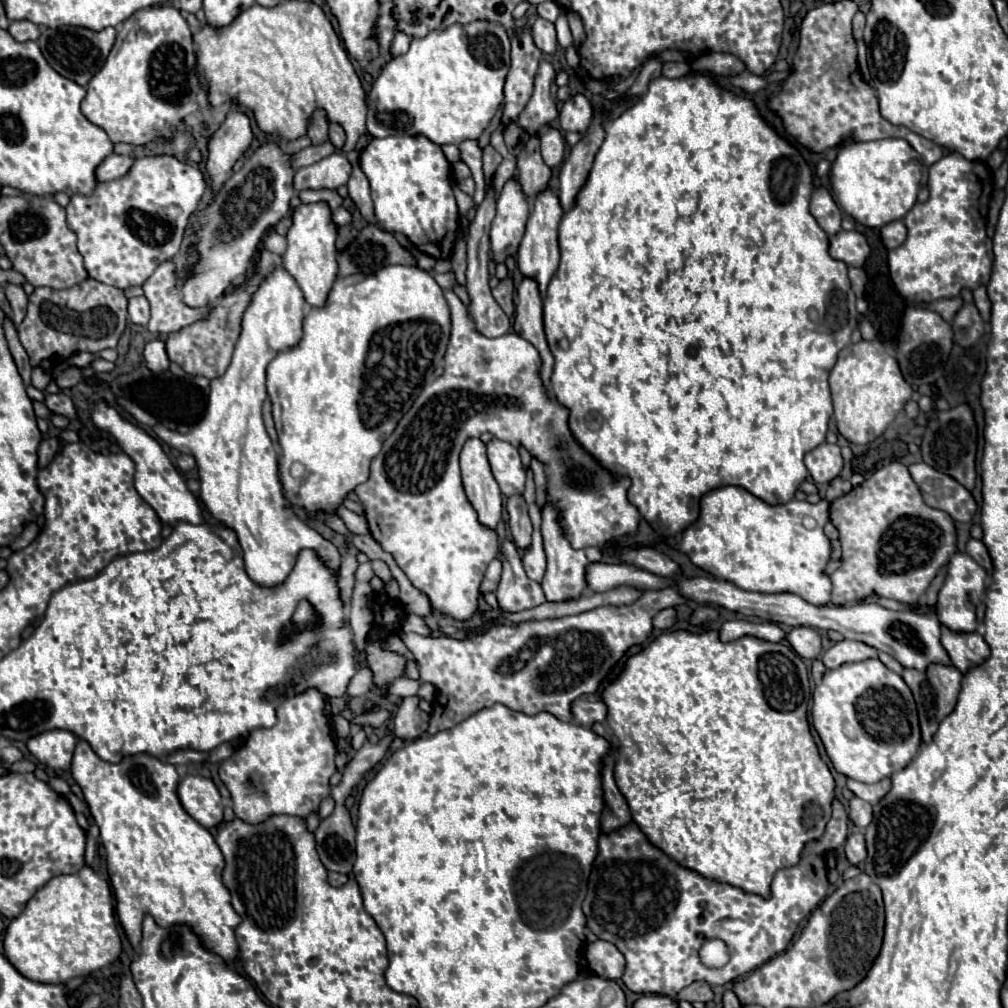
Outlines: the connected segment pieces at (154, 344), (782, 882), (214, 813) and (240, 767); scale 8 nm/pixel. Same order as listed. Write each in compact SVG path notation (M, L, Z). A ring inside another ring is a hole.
M153 337L147 345L145 345L145 361L147 361L147 367L153 371L153 373L161 373L161 371L167 371L169 369L169 357L167 357L167 351L165 351L165 341L163 337Z
M839 801L833 803L833 817L827 825L827 831L821 841L809 843L803 851L803 859L799 865L789 869L779 869L775 873L771 885L771 899L763 899L759 895L745 893L737 887L717 883L679 867L671 861L661 849L649 843L649 839L641 833L635 823L629 823L617 833L601 835L599 839L599 855L593 861L587 897L583 901L583 913L587 917L587 927L605 941L611 941L625 955L625 973L623 983L629 991L637 995L667 995L677 997L681 989L691 985L693 981L707 981L709 985L725 985L729 981L739 979L741 975L761 967L771 957L779 955L787 949L791 939L795 937L799 923L825 899L827 895L827 867L825 853L833 847L839 847L847 839L847 813ZM709 939L721 939L729 949L729 963L725 967L713 969L701 963L699 949Z
M187 775L179 783L179 801L185 811L203 827L211 829L223 821L223 803L217 787L211 779L199 775Z
M309 687L299 695L285 699L277 707L277 723L271 729L255 729L249 733L243 747L239 747L219 767L219 777L231 793L235 817L249 825L267 821L273 815L295 815L307 819L311 813L319 815L319 805L331 795L329 777L335 773L337 743L331 721L325 715L325 695L317 687Z

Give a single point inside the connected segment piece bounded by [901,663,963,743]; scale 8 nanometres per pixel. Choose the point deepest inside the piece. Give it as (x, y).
(935, 690)

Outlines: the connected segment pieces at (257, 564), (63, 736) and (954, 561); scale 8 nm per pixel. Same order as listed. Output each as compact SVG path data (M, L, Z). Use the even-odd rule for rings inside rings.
M283 267L273 269L245 311L243 331L229 369L225 375L211 379L205 417L189 433L171 431L163 423L153 425L161 441L197 459L201 499L223 527L237 533L245 571L259 587L277 587L285 583L303 549L315 551L331 571L339 573L341 569L337 547L287 509L279 481L277 451L261 419L261 405L267 399L265 367L279 349L291 349L301 339L303 305L303 293L293 277ZM273 347L277 347L277 353Z
M45 731L27 741L29 751L47 767L67 771L73 761L73 751L77 747L77 737L69 731Z
M955 553L949 561L949 571L943 581L943 587L939 591L935 613L943 625L949 625L949 629L957 631L975 631L977 629L977 605L985 593L985 569L975 563L967 553Z

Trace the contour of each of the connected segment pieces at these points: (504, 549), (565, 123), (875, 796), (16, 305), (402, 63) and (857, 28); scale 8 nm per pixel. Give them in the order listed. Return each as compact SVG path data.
M505 539L501 543L501 553L499 559L503 563L503 573L501 573L501 583L497 589L497 599L499 607L505 611L521 611L529 607L537 607L545 601L543 589L539 583L527 577L521 557L517 553L517 547L511 539Z
M573 95L569 101L565 101L565 105L559 113L563 131L583 133L583 131L587 131L591 119L593 119L593 109L583 95Z
M847 779L847 787L861 799L869 801L871 805L875 805L881 797L887 795L887 791L891 789L891 781L889 779L883 779L879 783L873 783L873 785L867 785L867 783L859 783L859 781L853 781L853 779Z
M5 285L5 297L7 301L11 303L11 309L13 309L13 321L15 323L21 323L25 313L27 313L27 295L23 291L23 287L17 287L17 285Z
M473 21L469 25L449 25L447 29L437 29L437 31L431 31L429 35L425 37L415 37L411 41L411 47L405 55L399 55L399 57L393 57L381 71L381 75L375 79L371 91L369 91L369 99L367 99L367 107L369 107L369 113L367 113L367 131L373 135L373 123L399 123L399 135L415 135L415 133L421 133L425 135L427 139L431 139L433 143L437 145L443 145L443 143L461 143L465 139L477 139L481 137L481 133L487 129L489 121L495 117L499 105L503 103L503 85L505 85L505 77L507 77L507 71L509 71L509 37L507 37L507 31L503 25L499 23L493 23L493 21Z
M858 11L855 14L852 21L853 37L855 39L856 44L858 44L862 38L863 30L865 27L865 22L866 22L866 15L863 12Z

